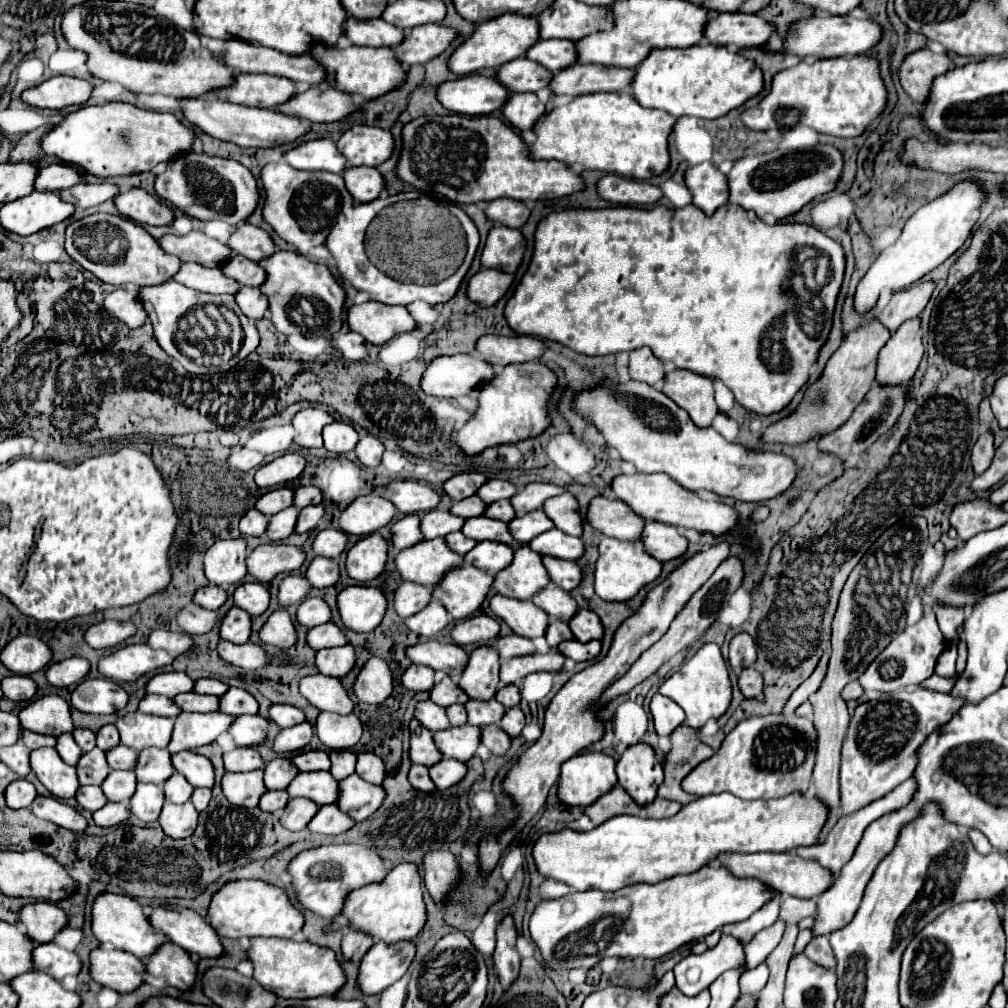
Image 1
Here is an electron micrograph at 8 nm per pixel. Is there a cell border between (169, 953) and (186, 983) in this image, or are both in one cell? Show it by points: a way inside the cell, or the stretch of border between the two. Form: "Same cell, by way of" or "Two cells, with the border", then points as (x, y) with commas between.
Same cell, by way of (187, 982)

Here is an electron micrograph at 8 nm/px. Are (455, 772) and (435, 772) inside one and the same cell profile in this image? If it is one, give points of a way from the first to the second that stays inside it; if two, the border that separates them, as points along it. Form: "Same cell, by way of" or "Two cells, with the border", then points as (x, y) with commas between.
Same cell, by way of (445, 770)

